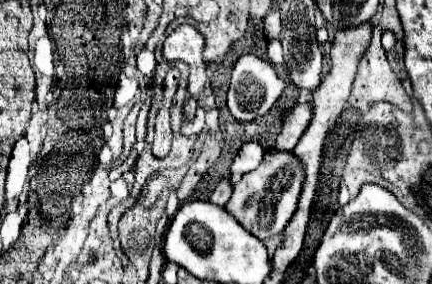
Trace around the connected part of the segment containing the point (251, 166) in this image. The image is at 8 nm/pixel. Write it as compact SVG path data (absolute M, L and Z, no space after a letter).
M255 141L245 143L241 147L241 151L237 153L237 157L233 159L231 175L233 177L241 177L241 175L245 175L249 171L255 171L261 165L263 155L265 155L265 151L263 151L263 147L259 143L255 143Z

